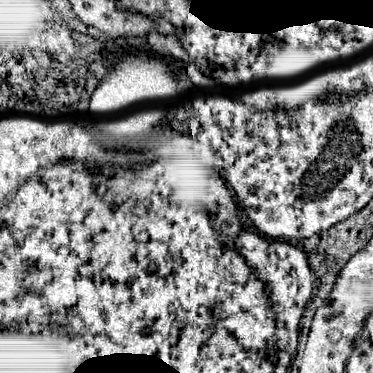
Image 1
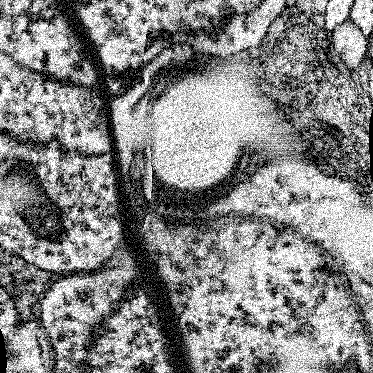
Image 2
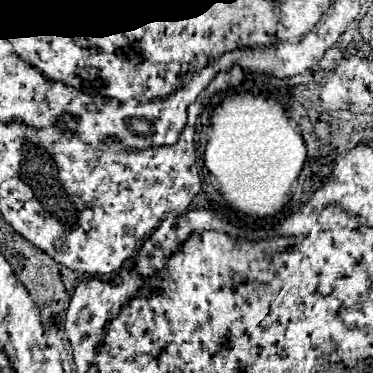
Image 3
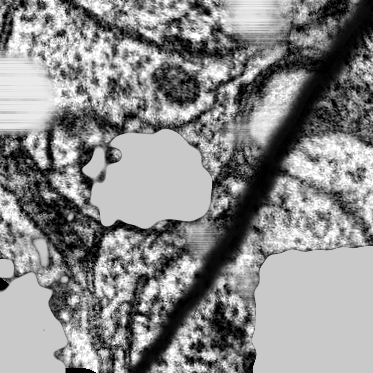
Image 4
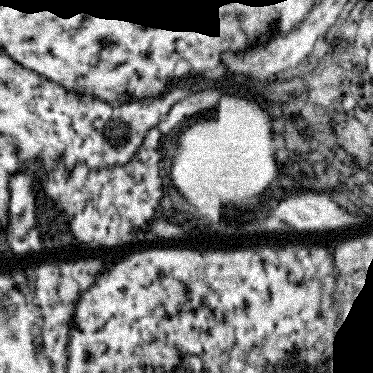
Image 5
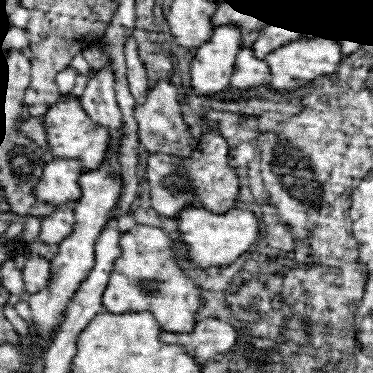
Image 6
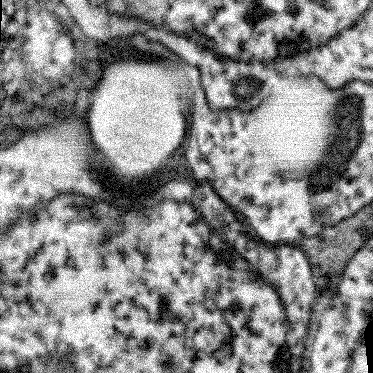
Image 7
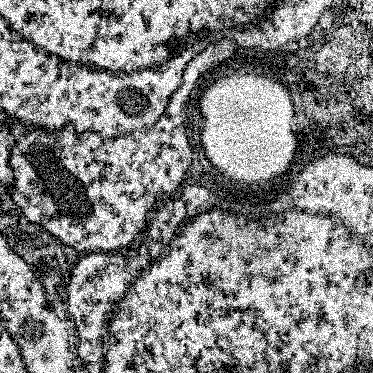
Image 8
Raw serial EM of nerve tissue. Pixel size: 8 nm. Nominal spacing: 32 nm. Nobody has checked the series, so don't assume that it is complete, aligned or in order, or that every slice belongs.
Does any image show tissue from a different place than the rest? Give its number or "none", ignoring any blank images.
6

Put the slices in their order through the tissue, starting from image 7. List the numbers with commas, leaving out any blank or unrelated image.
7, 3, 1, 2, 8, 5, 4

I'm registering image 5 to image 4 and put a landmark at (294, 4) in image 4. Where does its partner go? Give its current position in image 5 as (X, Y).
(231, 31)

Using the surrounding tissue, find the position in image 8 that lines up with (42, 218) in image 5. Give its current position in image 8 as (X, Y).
(55, 185)

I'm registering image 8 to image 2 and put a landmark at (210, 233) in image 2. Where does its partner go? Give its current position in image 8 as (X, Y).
(277, 224)

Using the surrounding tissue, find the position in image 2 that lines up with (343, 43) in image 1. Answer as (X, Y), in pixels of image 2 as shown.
(27, 32)

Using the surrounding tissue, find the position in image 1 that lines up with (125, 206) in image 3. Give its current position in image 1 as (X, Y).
(258, 166)

